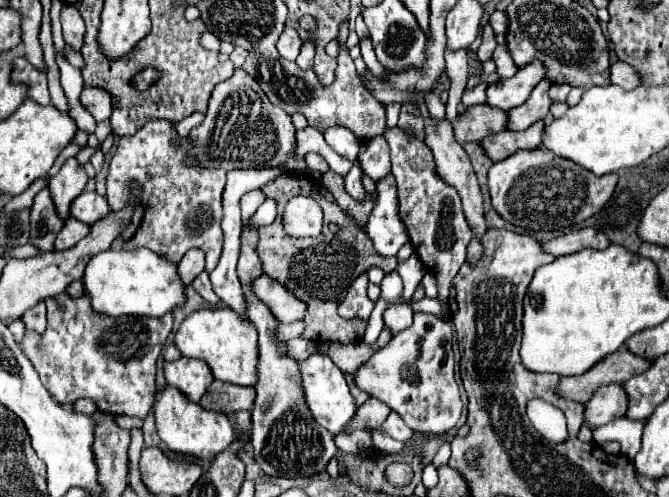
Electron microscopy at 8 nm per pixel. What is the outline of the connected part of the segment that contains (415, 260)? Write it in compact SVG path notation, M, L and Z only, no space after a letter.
M413 252L407 260L399 262L397 272L399 272L401 280L403 280L403 294L401 294L401 298L405 298L405 300L409 298L411 300L415 288L421 284L423 276L427 274L427 266L421 262L417 252Z

